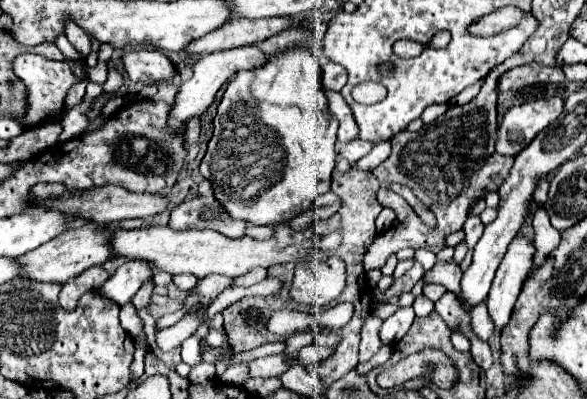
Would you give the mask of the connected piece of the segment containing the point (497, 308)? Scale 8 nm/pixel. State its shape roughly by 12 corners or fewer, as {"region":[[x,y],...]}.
{"region":[[518,234],[488,294],[498,330],[510,320],[536,248]]}

